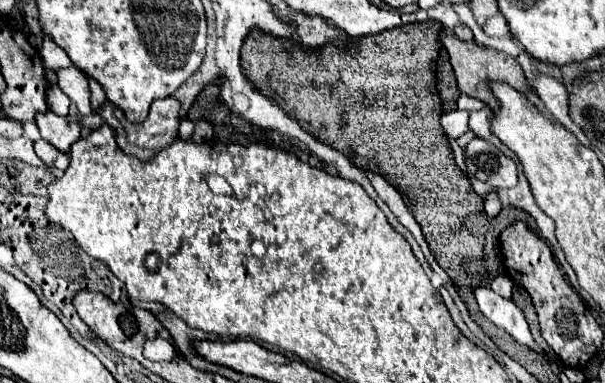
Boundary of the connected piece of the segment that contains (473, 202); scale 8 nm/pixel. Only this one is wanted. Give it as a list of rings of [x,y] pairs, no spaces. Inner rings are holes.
[[[435,21],[425,23],[409,23],[401,25],[397,29],[385,31],[385,39],[389,39],[389,51],[381,55],[381,59],[353,59],[353,51],[337,49],[337,59],[329,59],[325,63],[325,71],[313,67],[317,59],[289,59],[289,41],[275,39],[271,35],[265,35],[261,31],[251,31],[251,35],[245,39],[241,49],[241,67],[245,71],[245,77],[263,93],[269,95],[289,117],[297,119],[303,129],[307,129],[317,141],[327,143],[329,147],[337,149],[337,143],[345,143],[345,157],[353,161],[353,165],[361,167],[363,171],[373,171],[385,177],[403,197],[407,209],[415,217],[415,221],[421,225],[423,235],[429,243],[429,249],[433,251],[437,263],[441,269],[451,277],[459,297],[469,309],[471,319],[485,331],[485,335],[509,357],[513,357],[517,363],[521,363],[521,343],[517,343],[509,333],[495,327],[491,321],[485,319],[485,315],[479,311],[473,287],[467,283],[491,283],[499,271],[501,271],[501,259],[497,251],[481,251],[481,237],[467,235],[465,221],[443,221],[443,191],[445,195],[457,195],[457,203],[461,207],[469,207],[469,211],[483,211],[483,197],[479,197],[469,179],[461,173],[461,169],[453,161],[451,147],[447,143],[447,135],[443,133],[443,127],[439,123],[441,119],[441,99],[437,93],[437,57],[441,51],[439,43],[441,25]]]

